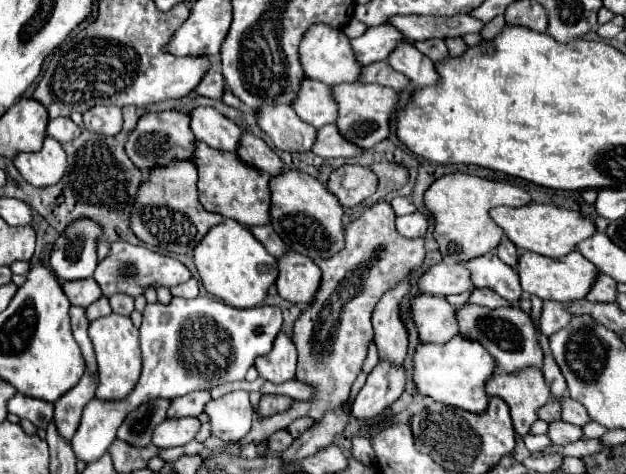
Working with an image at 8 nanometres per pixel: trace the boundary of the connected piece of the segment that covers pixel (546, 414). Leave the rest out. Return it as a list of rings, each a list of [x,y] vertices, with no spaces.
[[[557,400],[549,402],[547,406],[543,406],[543,410],[539,410],[539,416],[545,422],[557,422],[557,420],[561,420],[561,402],[557,402]]]

